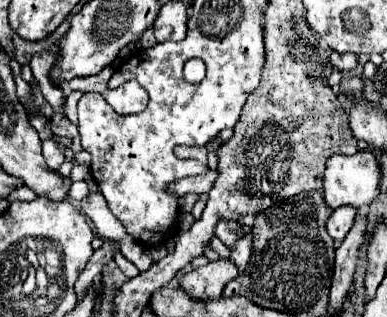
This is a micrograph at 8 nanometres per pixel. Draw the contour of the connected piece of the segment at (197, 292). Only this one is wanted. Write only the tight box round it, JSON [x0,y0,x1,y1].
[180,260,238,300]

